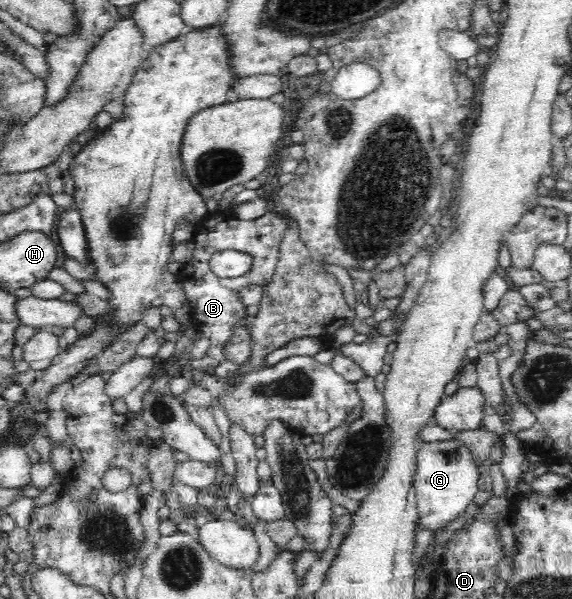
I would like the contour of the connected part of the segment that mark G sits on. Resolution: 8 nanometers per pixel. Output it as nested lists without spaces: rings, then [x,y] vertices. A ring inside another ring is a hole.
[[[461,441],[425,443],[417,453],[414,488],[417,498],[418,525],[433,535],[462,515],[479,491],[481,475],[469,449]]]

